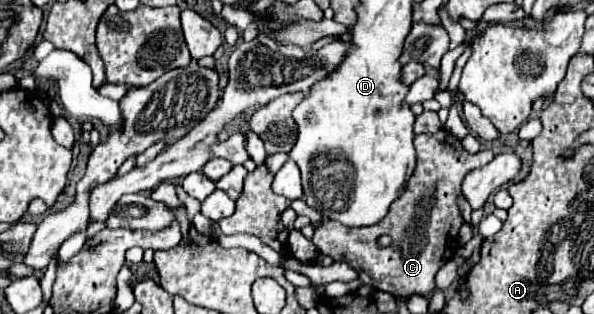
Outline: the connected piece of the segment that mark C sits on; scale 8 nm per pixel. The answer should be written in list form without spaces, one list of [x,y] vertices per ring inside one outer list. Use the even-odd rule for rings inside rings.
[[[446,130],[414,136],[414,148],[416,168],[406,182],[406,190],[392,202],[388,214],[378,224],[348,228],[336,220],[322,220],[314,228],[312,236],[318,252],[334,260],[348,262],[364,284],[395,297],[412,294],[425,296],[436,288],[434,274],[456,252],[458,230],[464,224],[458,206],[458,194],[462,194],[460,184],[468,172],[492,162],[494,158],[490,148],[484,148],[478,154],[468,154],[460,140]],[[380,236],[390,236],[390,246],[382,248],[378,244]]]

